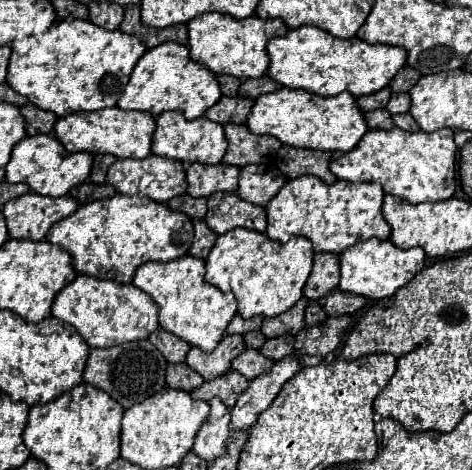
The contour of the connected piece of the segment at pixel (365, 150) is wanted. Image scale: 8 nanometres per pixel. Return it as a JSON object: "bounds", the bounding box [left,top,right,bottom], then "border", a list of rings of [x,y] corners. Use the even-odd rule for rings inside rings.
{"bounds":[329,128,455,204],"border":[[[399,128],[391,130],[369,130],[359,144],[351,152],[333,152],[329,170],[337,176],[337,180],[347,182],[379,182],[385,190],[385,194],[399,196],[411,204],[419,202],[437,202],[447,200],[453,196],[455,190],[455,142],[453,142],[453,130],[441,128],[435,132],[405,132]]]}

